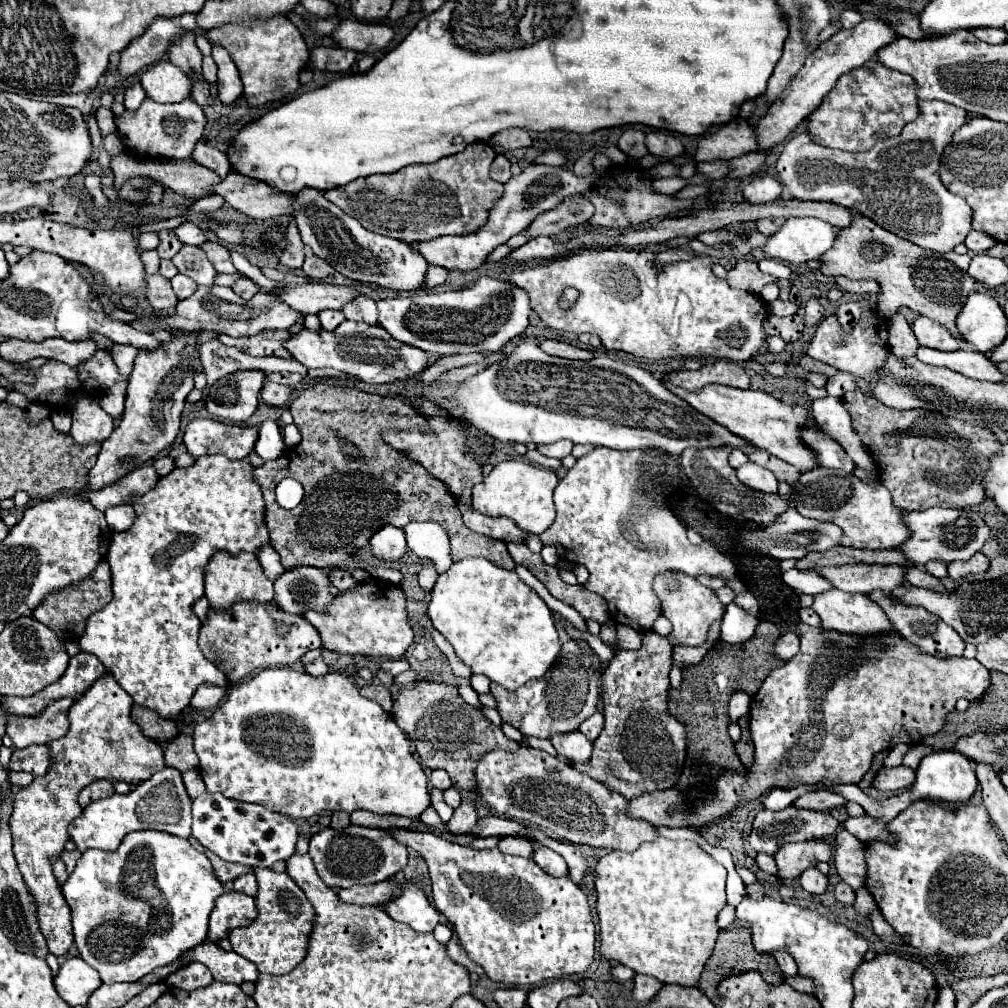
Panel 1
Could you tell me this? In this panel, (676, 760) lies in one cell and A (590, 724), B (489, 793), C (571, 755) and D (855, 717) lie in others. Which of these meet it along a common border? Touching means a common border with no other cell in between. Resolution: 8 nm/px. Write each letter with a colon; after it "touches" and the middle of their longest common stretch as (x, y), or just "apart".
A: touches (602, 726)
B: touches (601, 783)
C: touches (589, 757)
D: touches (650, 792)

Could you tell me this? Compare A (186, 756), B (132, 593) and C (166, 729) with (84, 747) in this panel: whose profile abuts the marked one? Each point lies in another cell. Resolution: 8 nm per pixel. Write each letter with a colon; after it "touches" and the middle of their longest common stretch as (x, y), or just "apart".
A: touches (163, 756)
B: touches (120, 686)
C: touches (142, 730)

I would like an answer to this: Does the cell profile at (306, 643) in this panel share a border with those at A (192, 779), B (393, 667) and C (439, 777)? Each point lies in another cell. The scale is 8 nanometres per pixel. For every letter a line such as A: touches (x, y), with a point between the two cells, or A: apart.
A: apart
B: apart
C: apart

